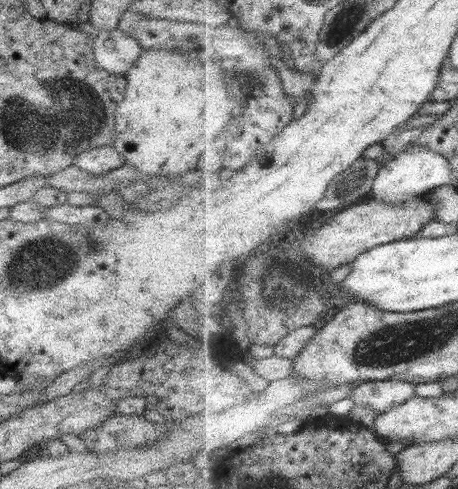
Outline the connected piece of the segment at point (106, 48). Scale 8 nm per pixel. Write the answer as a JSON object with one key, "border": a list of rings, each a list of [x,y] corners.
{"border":[[[120,29],[99,31],[93,48],[96,62],[108,72],[125,75],[142,54],[141,44]]]}

